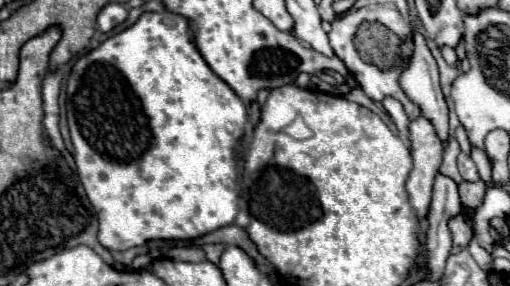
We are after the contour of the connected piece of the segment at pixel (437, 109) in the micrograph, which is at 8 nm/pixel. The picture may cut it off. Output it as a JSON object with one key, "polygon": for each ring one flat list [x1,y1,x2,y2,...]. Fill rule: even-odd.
{"polygon":[[415,31,413,41,415,41,413,57,409,61,409,67,403,71,399,83,403,91,407,93,407,97,421,107,421,115,435,125,437,135,445,141,447,139,447,103,439,87,437,63,433,55,429,53,421,33]]}

